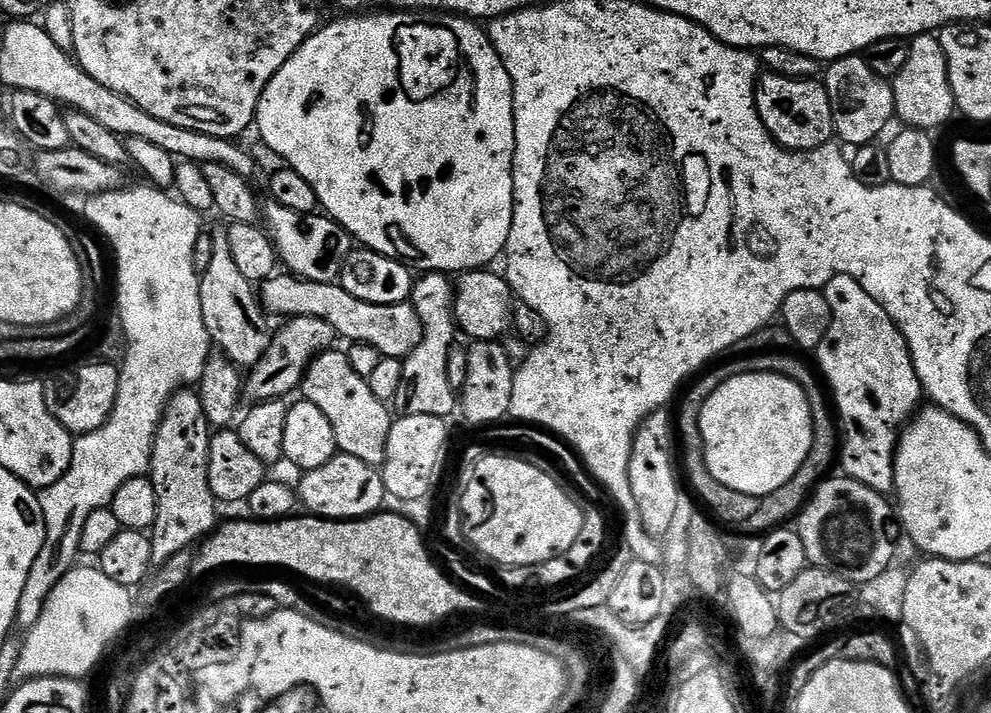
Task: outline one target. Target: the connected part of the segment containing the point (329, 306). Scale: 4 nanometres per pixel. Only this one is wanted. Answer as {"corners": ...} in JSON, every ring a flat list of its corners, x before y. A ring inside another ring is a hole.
{"corners":[[277,274,262,284,262,304,273,317,322,318,334,326,337,337,348,339,352,344,369,344,378,350,381,357,389,360,403,360,418,346,424,333,422,322,411,302,395,304,375,304,362,302,354,294,346,294,339,282,327,284,302,280,295,274],[284,275,284,276,283,276],[264,288,264,292,263,292],[272,312,273,313,272,313]]}

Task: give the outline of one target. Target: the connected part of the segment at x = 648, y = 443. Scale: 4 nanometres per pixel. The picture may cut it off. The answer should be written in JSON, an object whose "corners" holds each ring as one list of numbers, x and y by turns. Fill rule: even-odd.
{"corners":[[667,411,652,413,641,424,636,432,630,454,630,490,634,494,634,502,638,502,638,514,642,518,642,526,648,535,663,538,669,529,676,513,678,498,682,487,676,481,676,468,672,465,672,436,674,440,674,420,668,417]]}

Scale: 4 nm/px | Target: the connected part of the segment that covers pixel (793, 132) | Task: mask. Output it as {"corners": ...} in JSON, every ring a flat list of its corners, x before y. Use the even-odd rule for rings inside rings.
{"corners":[[761,75,756,81,756,109,766,126,766,130,777,140,781,148,790,152,809,152,833,139,832,107,828,91,819,79,795,80,785,76]]}

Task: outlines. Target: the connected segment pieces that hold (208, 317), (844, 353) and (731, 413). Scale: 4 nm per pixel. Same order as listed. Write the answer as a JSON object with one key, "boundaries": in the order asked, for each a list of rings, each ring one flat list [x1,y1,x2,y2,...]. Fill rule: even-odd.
{"boundaries":[[[222,226,211,233,214,254,210,266,200,278,200,297,202,298,202,318,206,322,208,336,213,345,241,370,251,370,266,354,272,345,273,329,268,329,269,317,258,299,253,281,242,275,230,254,228,228]],[[836,276,823,289,826,302,830,302,830,330,820,339,820,347,815,349,815,363,830,389,839,423,842,425,843,475,870,486,875,492,888,494,896,487,896,446,900,434,908,421,921,407,922,389,920,379,914,370,912,355,904,335,894,326,890,314,862,290,862,286,849,276]],[[773,372,735,376,702,406,700,438,706,466,722,486,757,498,769,496,806,462,812,445,812,411,798,382]]]}

